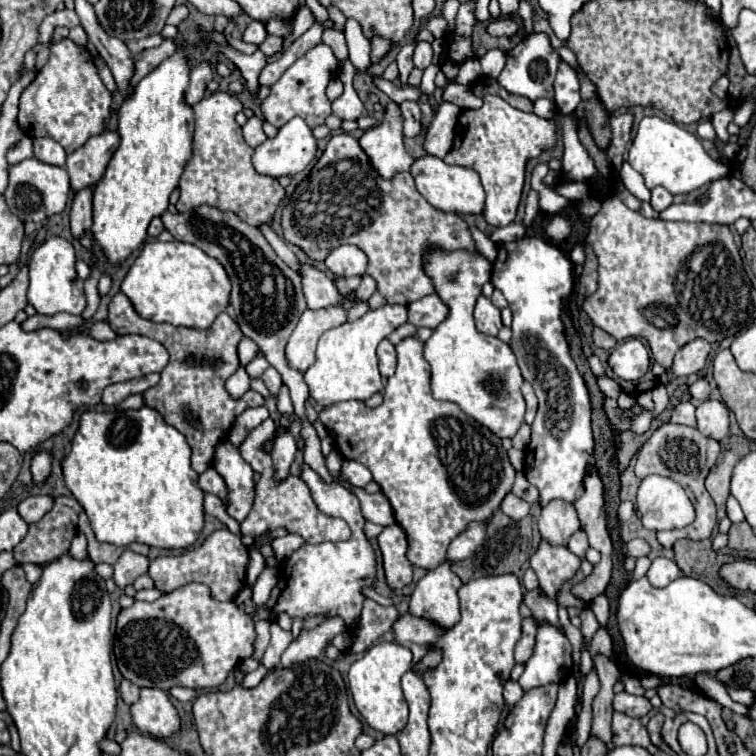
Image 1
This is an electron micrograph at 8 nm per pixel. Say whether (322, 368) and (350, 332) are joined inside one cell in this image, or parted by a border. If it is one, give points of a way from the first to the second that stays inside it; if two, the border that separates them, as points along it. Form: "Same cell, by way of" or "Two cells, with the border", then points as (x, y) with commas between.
Same cell, by way of (336, 349)

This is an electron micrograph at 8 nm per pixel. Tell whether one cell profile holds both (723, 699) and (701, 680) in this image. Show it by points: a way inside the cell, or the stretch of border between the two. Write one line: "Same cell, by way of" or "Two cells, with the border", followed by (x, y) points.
Same cell, by way of (713, 687)

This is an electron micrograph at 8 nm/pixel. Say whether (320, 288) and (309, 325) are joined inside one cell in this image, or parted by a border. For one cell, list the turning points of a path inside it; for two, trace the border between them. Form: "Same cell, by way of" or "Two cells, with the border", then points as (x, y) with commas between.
Two cells, with the border (307, 308), (317, 310), (320, 308), (330, 307), (331, 305), (342, 302)

